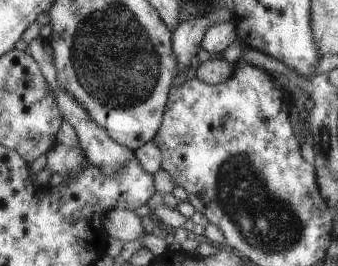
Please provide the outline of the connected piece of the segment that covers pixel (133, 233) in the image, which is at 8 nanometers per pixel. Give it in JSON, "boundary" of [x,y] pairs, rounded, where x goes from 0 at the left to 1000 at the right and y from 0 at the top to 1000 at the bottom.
{"boundary":[[[328,786],[308,812],[308,846],[328,898],[376,910],[426,891],[420,823],[388,786]]]}

